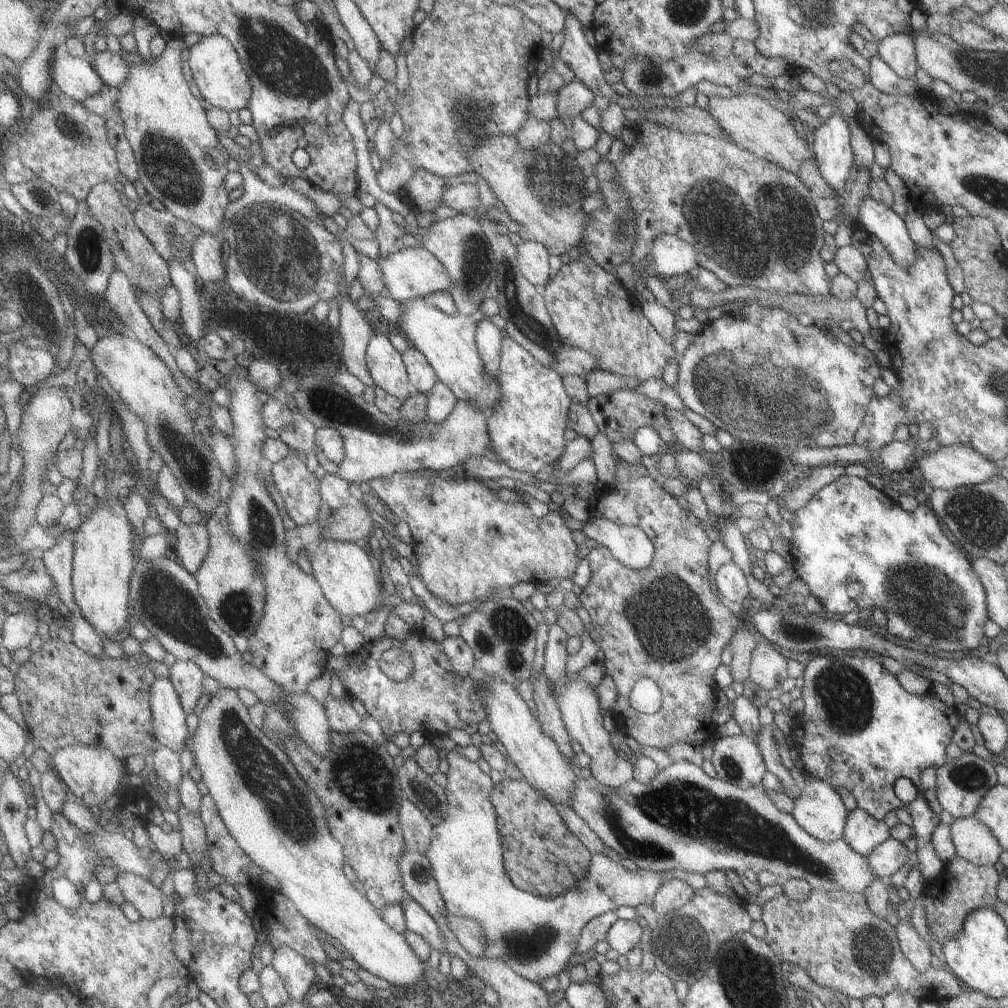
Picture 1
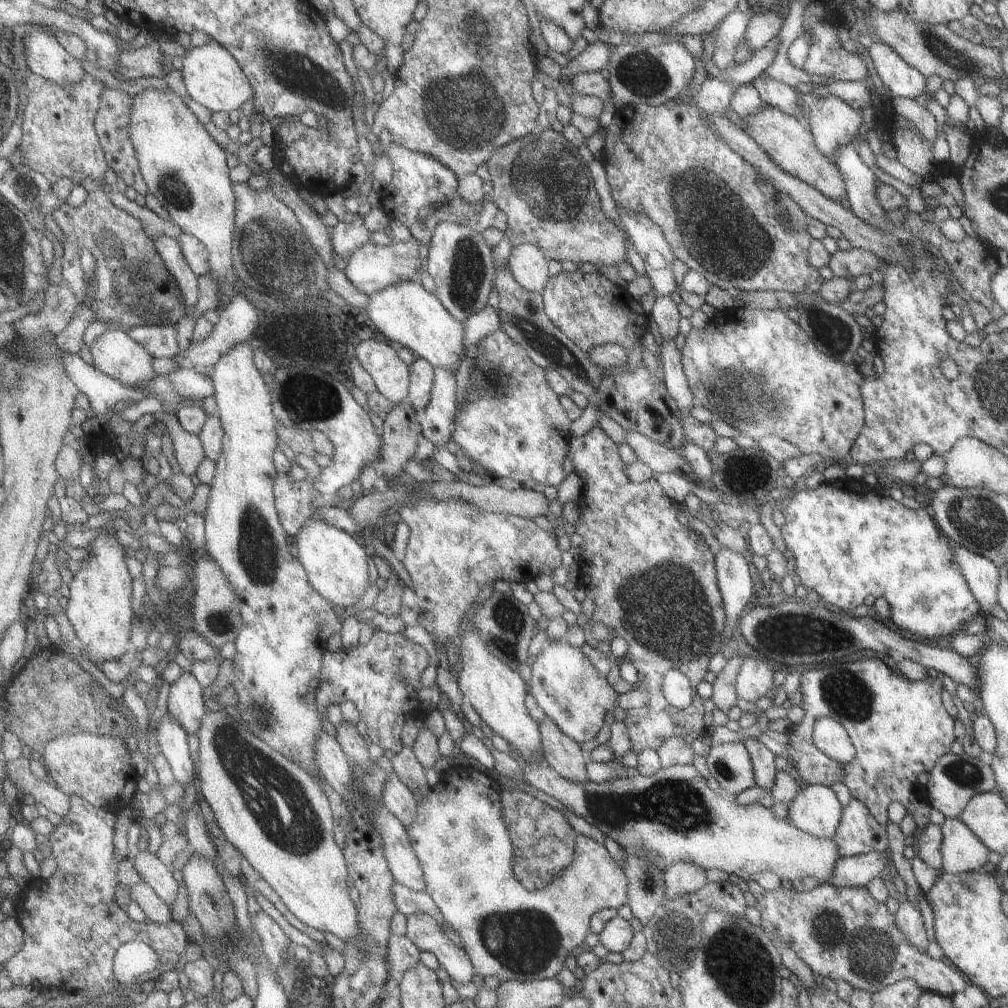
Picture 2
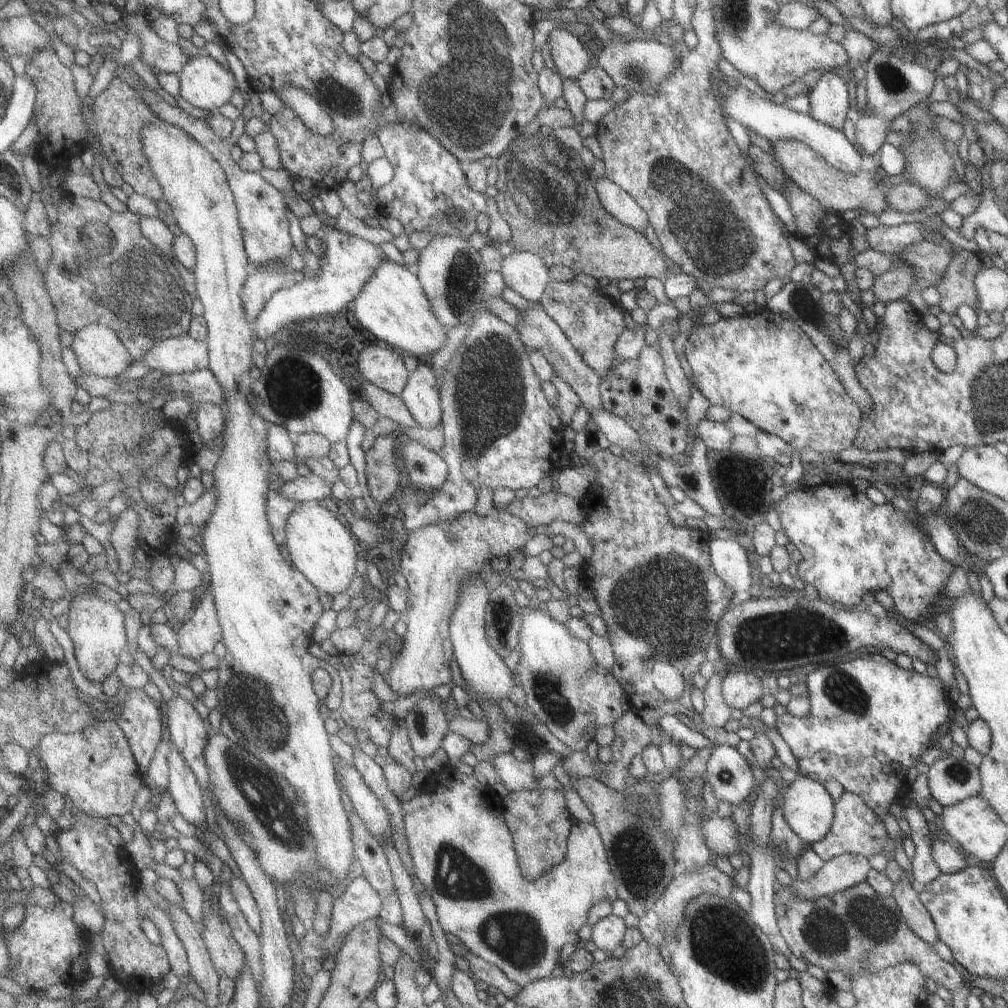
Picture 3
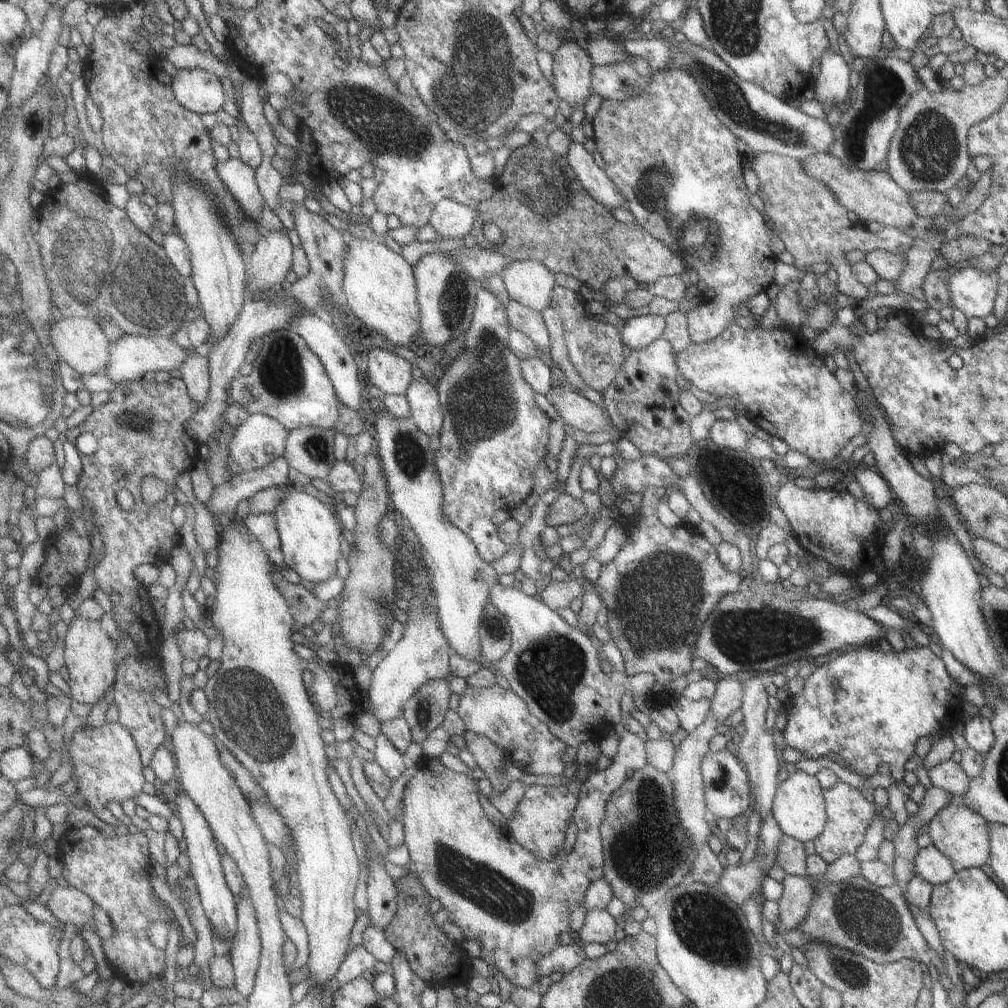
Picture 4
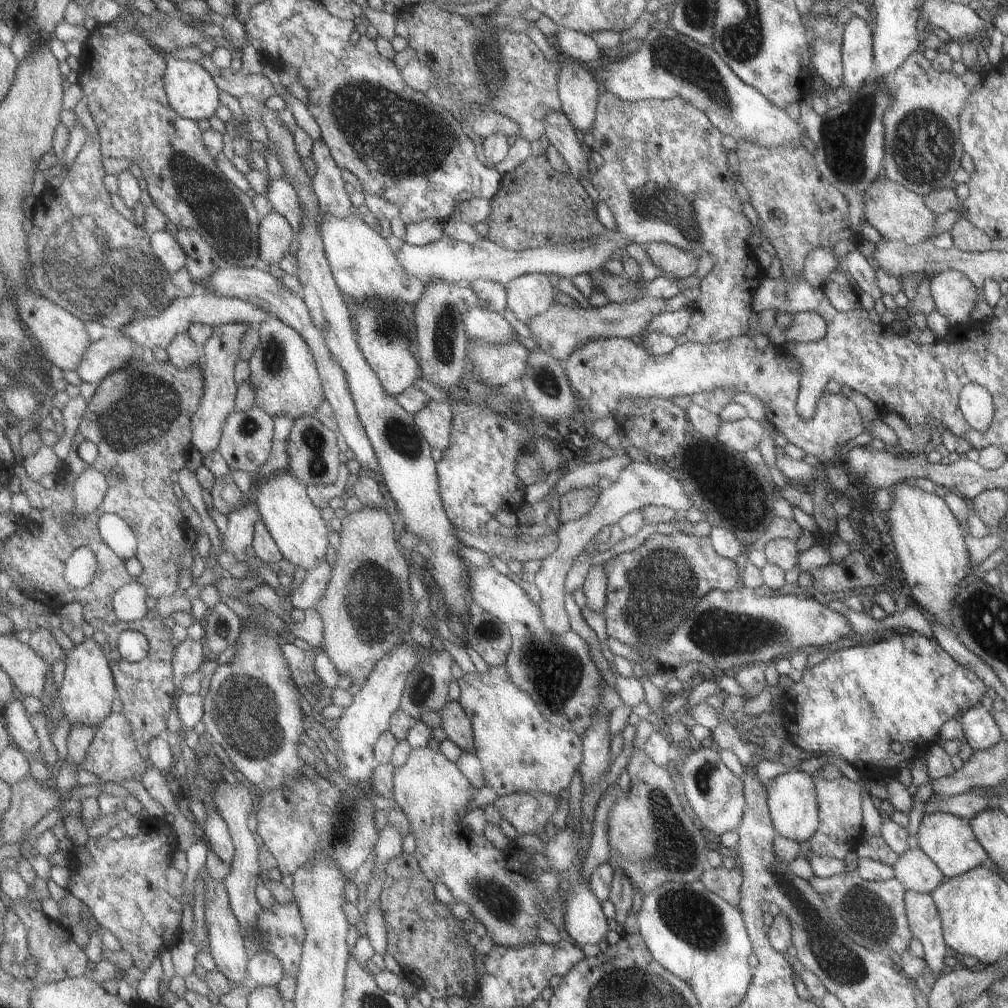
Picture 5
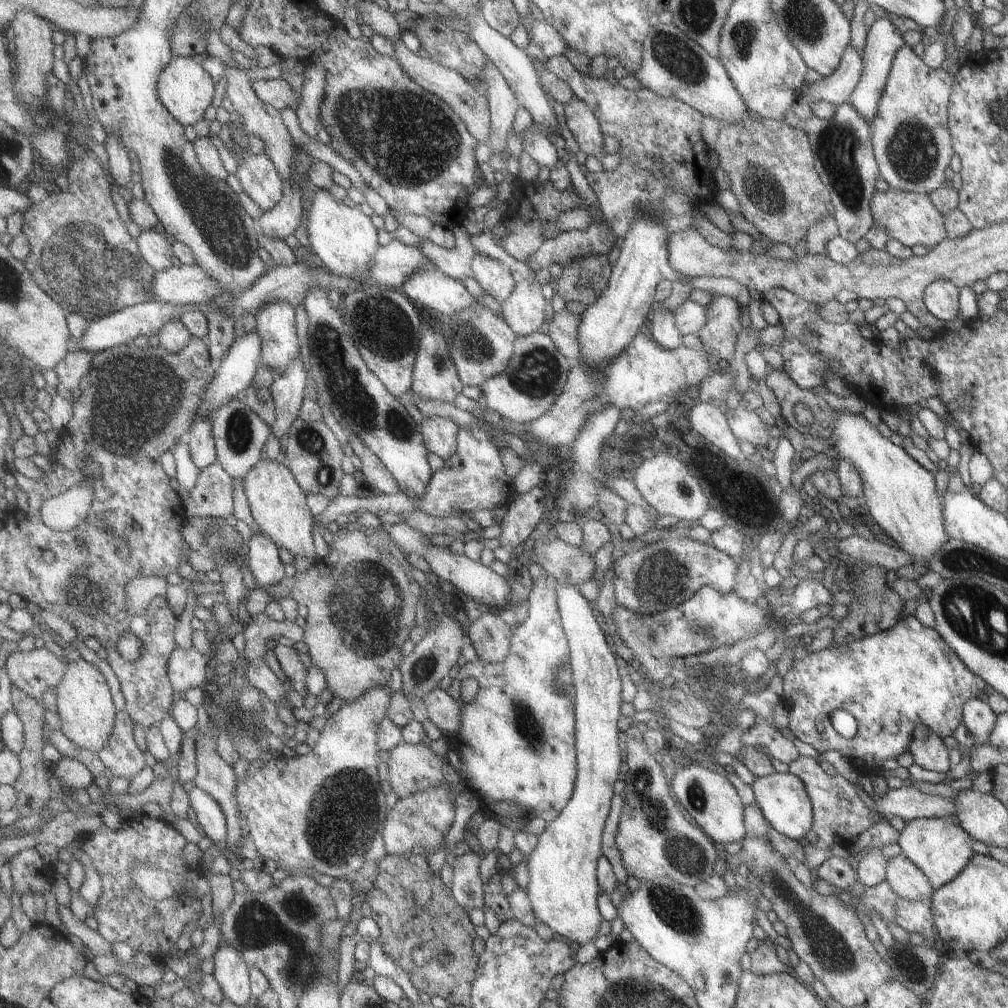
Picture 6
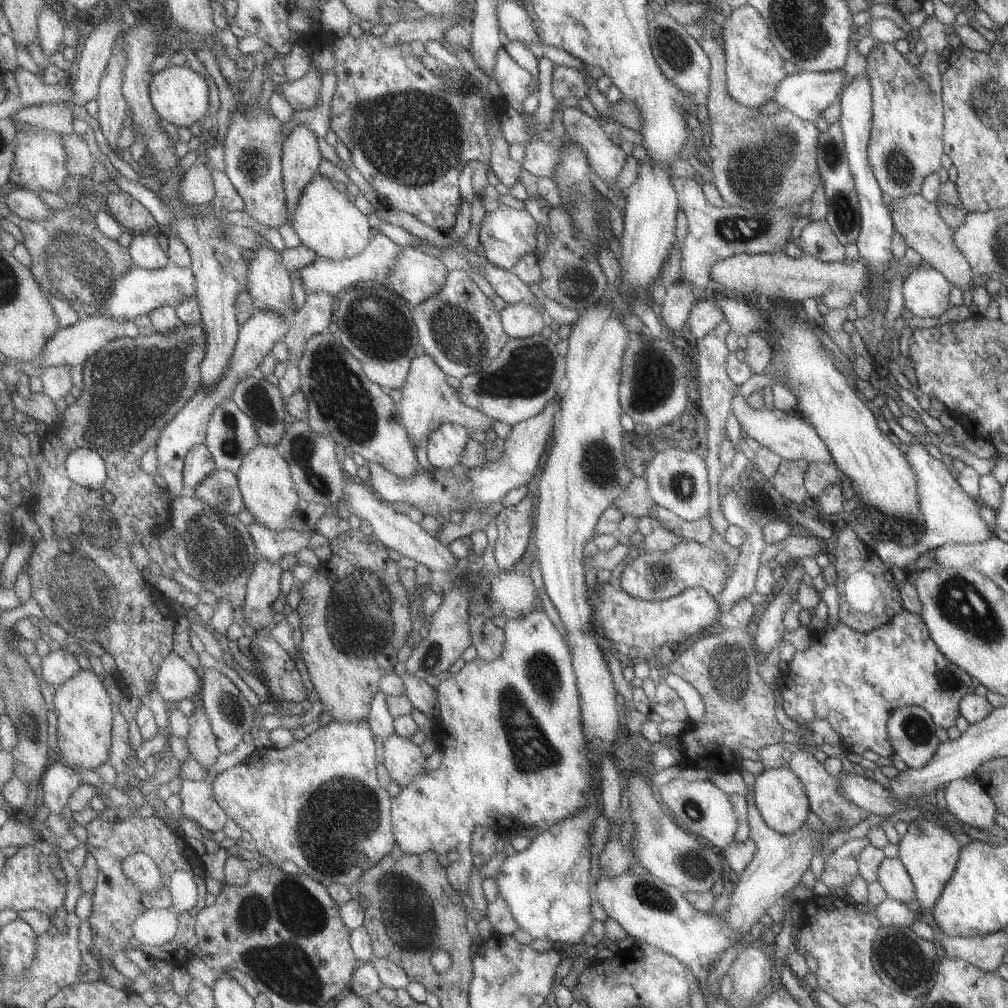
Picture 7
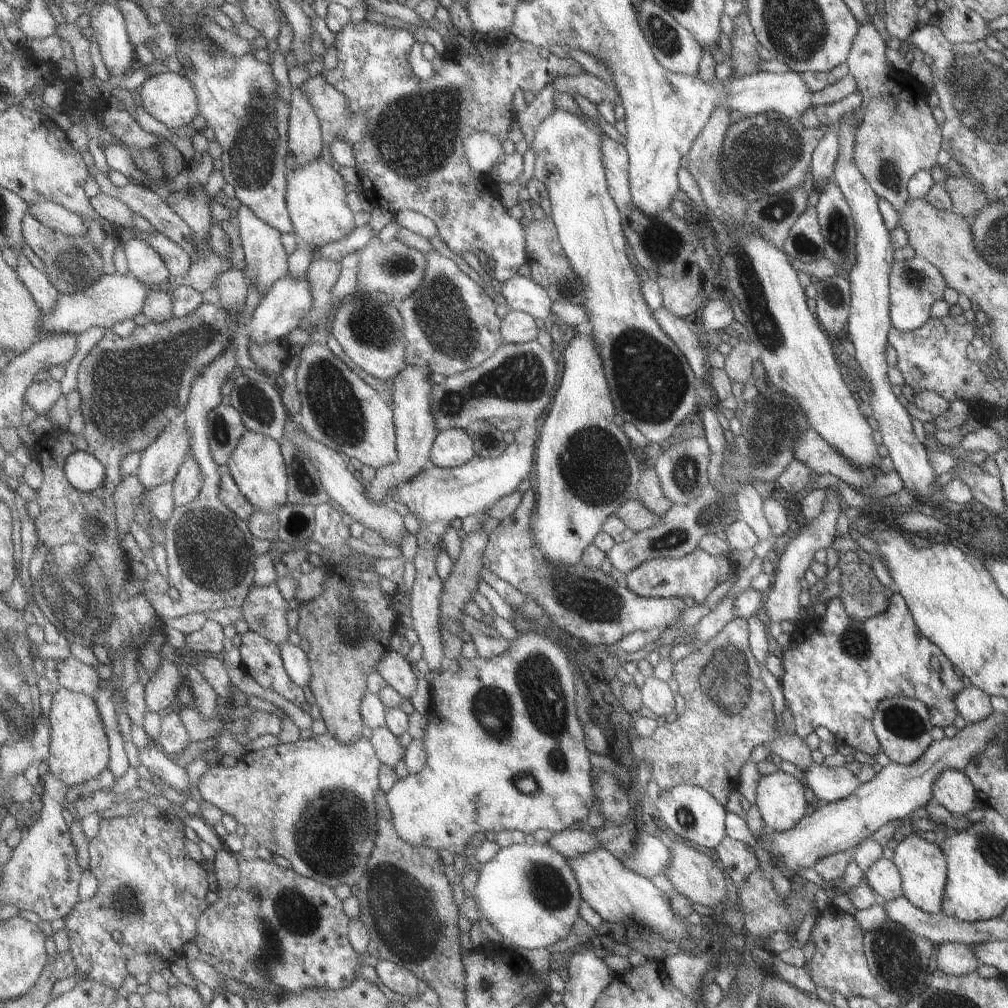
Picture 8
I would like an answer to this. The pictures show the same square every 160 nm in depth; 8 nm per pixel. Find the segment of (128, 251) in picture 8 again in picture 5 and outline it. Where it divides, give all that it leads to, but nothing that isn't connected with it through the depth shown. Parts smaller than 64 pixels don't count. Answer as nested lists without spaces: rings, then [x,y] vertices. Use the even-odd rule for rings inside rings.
[[[172,228],[165,231],[155,231],[151,236],[152,247],[168,271],[174,273],[186,266],[185,249],[179,244]]]

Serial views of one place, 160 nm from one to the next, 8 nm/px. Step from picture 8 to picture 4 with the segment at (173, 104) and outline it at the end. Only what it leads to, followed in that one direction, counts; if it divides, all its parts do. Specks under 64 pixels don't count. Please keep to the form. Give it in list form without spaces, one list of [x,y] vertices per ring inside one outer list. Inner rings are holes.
[[[202,68],[178,69],[172,86],[181,106],[197,114],[214,114],[228,97],[216,74]]]

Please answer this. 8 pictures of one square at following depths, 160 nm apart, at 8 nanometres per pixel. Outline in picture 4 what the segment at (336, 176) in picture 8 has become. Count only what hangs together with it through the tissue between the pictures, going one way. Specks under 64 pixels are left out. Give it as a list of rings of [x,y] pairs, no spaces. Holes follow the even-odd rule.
[[[350,235],[348,238],[349,248],[344,260],[344,305],[347,310],[355,312],[371,330],[376,330],[392,343],[411,346],[413,340],[422,334],[414,266],[385,243],[373,239],[361,240]]]

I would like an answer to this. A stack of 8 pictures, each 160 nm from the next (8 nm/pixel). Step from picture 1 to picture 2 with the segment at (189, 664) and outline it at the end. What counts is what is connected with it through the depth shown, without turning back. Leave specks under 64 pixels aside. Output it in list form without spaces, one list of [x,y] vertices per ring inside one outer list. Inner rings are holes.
[[[185,671],[171,684],[167,702],[168,711],[186,728],[189,733],[197,735],[202,718],[208,711],[205,696],[208,692],[192,671]]]

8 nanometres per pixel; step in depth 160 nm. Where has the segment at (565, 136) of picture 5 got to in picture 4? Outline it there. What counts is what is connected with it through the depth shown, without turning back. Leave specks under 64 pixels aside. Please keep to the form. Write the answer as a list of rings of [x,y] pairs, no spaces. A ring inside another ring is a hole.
[[[571,140],[564,155],[570,163],[571,170],[579,179],[579,185],[587,191],[587,194],[595,202],[609,211],[624,206],[626,200],[620,195],[611,180],[606,177],[603,169],[595,165],[593,157],[583,148],[582,144]]]

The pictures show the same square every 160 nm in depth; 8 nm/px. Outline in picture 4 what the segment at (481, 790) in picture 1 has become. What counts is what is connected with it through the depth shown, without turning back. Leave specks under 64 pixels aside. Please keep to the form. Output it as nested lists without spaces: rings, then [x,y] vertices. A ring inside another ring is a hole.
[[[624,731],[622,736],[618,740],[615,756],[611,759],[611,763],[603,770],[597,770],[589,773],[586,779],[583,779],[578,786],[578,799],[572,810],[572,816],[574,823],[577,826],[577,836],[575,836],[575,842],[567,854],[563,856],[555,856],[552,859],[542,861],[535,858],[529,850],[523,848],[507,830],[499,826],[495,826],[487,814],[485,814],[485,808],[481,804],[481,798],[479,798],[479,788],[477,787],[477,780],[471,777],[468,773],[462,774],[446,768],[441,764],[439,757],[423,757],[420,764],[416,766],[417,772],[415,776],[408,782],[408,789],[404,794],[404,805],[402,812],[402,820],[404,825],[404,847],[408,848],[410,854],[409,868],[413,873],[417,873],[421,882],[425,885],[428,893],[432,898],[437,898],[442,908],[448,913],[448,919],[454,922],[461,930],[461,935],[465,939],[476,940],[480,944],[481,957],[485,959],[491,965],[494,965],[503,976],[512,984],[513,987],[523,987],[526,989],[533,988],[533,984],[537,982],[536,963],[550,953],[557,947],[557,938],[559,934],[567,932],[569,930],[570,910],[574,909],[577,905],[581,905],[586,893],[587,887],[591,884],[591,881],[599,879],[602,876],[602,842],[598,831],[600,825],[606,800],[611,796],[611,793],[625,780],[625,772],[628,768],[638,769],[646,764],[644,757],[644,741],[637,736]]]

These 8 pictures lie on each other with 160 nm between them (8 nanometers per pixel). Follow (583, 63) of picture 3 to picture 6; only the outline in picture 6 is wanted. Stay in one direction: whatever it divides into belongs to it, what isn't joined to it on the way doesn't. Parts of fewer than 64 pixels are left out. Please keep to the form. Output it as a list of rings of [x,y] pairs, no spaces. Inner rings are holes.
[[[577,97],[563,104],[565,126],[577,144],[578,150],[596,159],[604,155],[603,134],[591,110]]]

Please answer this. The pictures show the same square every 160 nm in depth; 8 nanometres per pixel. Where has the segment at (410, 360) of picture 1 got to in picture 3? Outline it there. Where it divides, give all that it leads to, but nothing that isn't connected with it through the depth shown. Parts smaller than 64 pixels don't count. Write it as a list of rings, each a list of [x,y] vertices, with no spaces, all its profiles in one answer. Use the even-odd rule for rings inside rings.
[[[419,363],[418,367],[411,372],[408,385],[400,397],[419,426],[425,429],[441,427],[442,399],[440,386],[434,368],[430,364]]]

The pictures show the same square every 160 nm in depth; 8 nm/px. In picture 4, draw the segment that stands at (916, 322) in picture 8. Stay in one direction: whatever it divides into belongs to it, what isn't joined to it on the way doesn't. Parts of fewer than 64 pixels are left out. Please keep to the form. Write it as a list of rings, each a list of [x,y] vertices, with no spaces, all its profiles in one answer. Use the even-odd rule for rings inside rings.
[[[975,267],[954,270],[946,278],[951,308],[961,311],[965,318],[985,318],[992,314],[999,281],[996,271],[986,273]]]

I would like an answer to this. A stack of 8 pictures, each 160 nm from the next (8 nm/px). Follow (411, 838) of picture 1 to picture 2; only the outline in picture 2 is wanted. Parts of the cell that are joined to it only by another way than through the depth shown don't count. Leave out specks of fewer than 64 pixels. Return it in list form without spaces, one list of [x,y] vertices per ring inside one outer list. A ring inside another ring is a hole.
[[[397,773],[390,774],[382,798],[390,813],[408,829],[416,819],[418,800],[413,791],[397,776]]]

